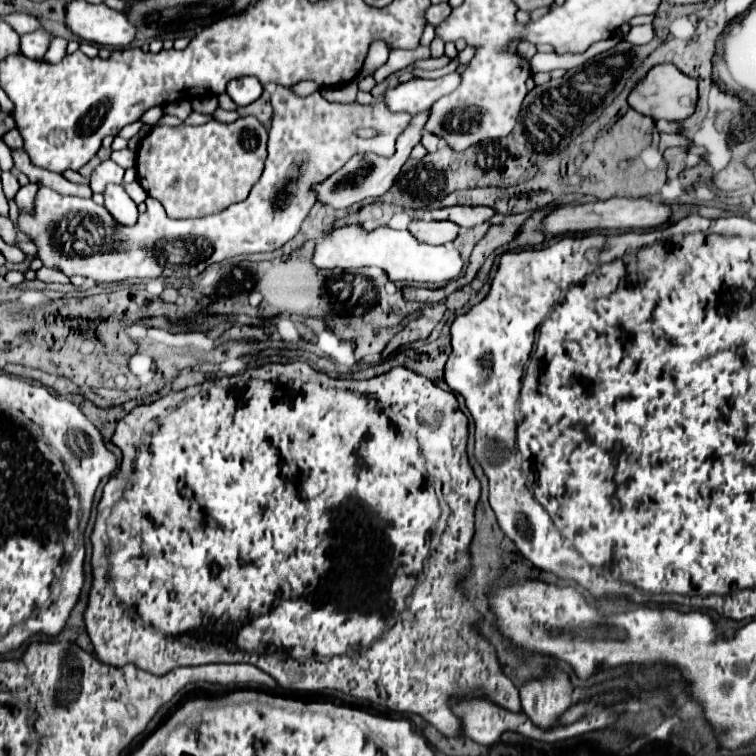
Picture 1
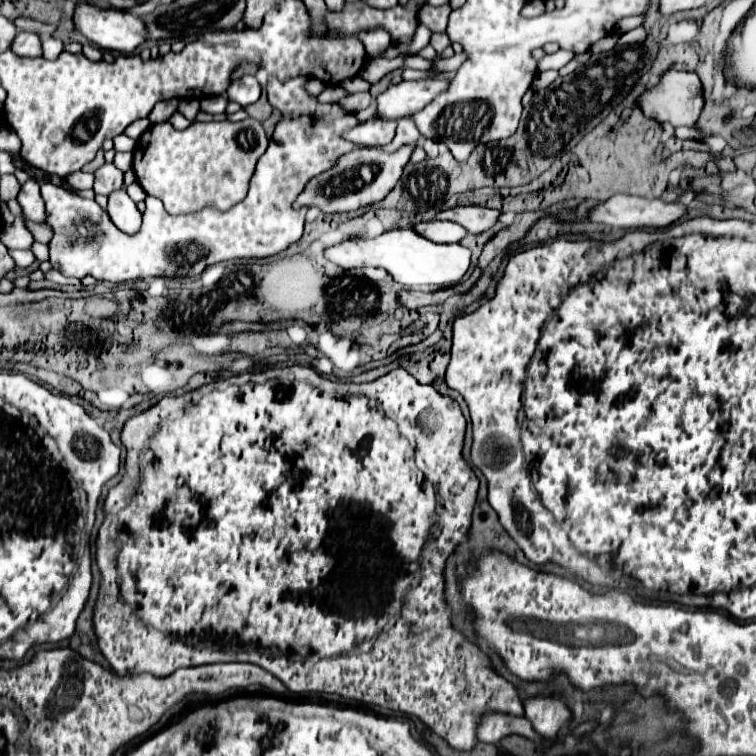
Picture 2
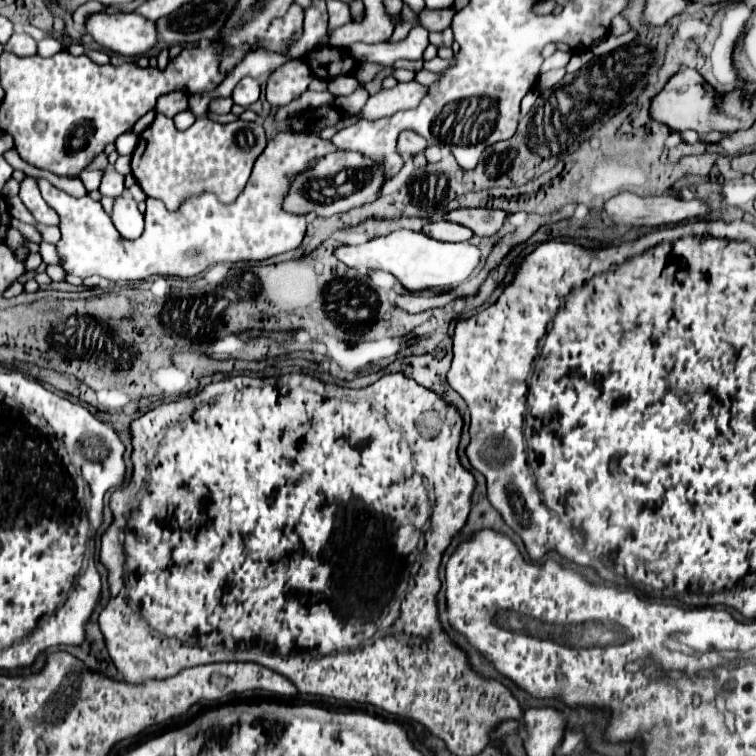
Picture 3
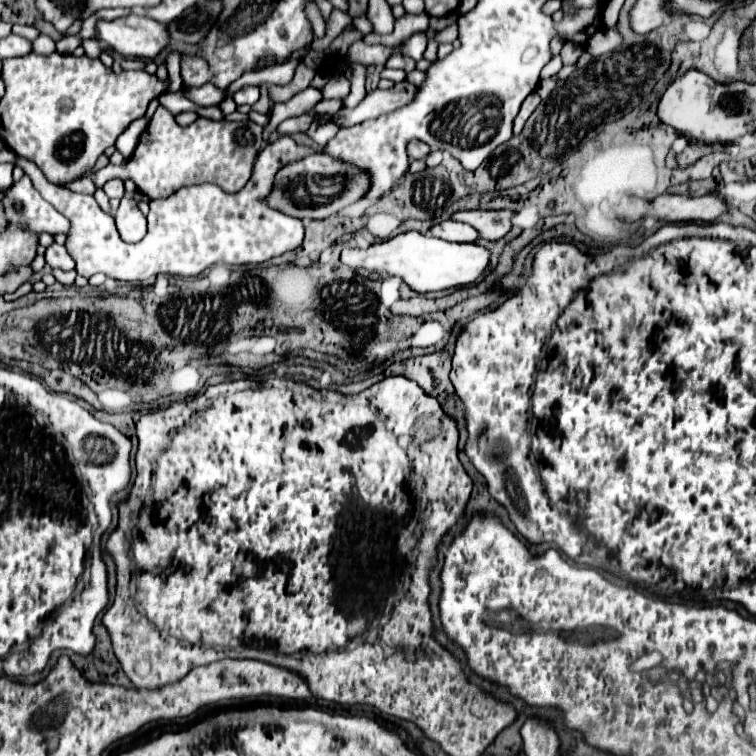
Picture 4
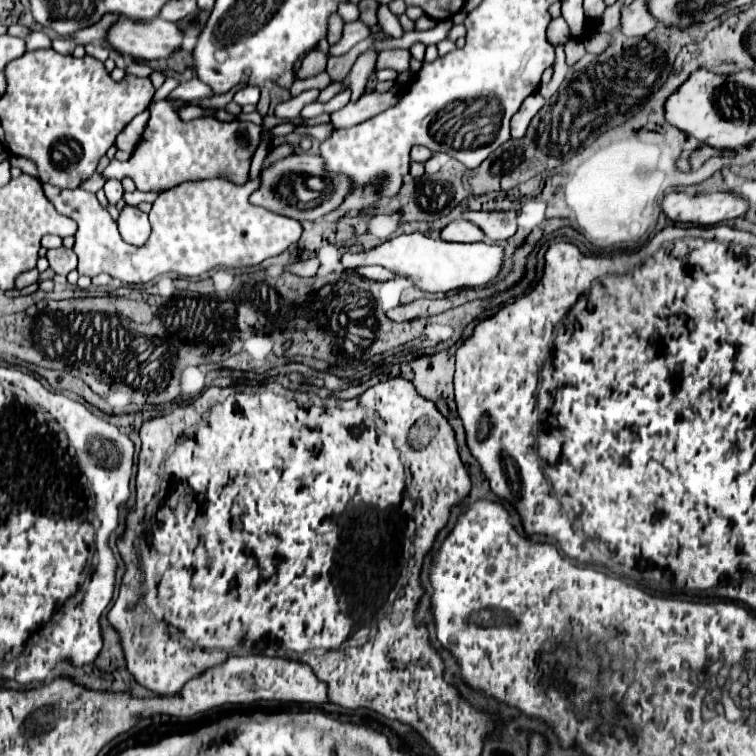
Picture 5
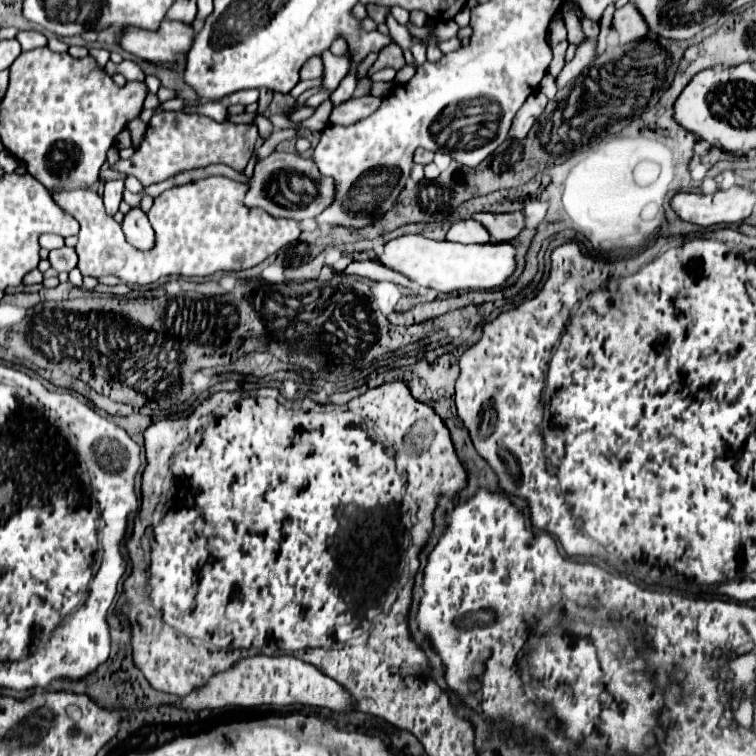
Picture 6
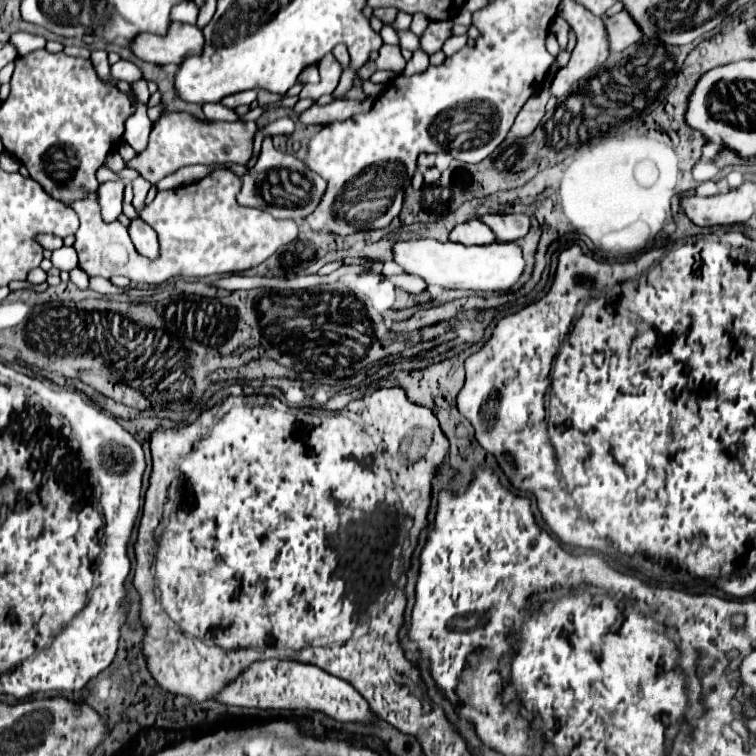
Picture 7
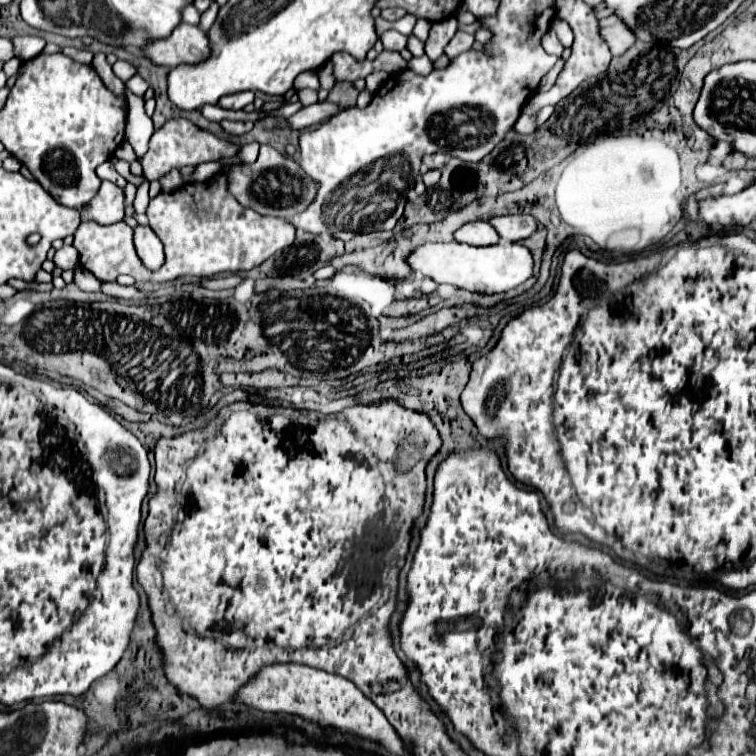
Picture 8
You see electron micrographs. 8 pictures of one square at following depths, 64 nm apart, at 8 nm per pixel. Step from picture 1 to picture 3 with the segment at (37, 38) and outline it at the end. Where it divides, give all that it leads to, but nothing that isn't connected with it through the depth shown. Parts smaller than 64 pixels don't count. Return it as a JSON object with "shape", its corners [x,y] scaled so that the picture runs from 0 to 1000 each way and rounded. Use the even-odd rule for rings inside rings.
{"shape":[[[19,45],[11,58],[5,61],[8,69],[16,69],[21,74],[45,74],[50,66],[48,66],[48,53],[37,45]]]}

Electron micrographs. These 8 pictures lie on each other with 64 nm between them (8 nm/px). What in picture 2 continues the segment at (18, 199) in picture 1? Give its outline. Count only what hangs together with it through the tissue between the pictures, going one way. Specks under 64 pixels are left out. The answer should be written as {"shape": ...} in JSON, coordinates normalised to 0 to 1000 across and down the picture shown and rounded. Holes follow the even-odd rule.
{"shape":[[[40,235],[34,243],[29,245],[22,265],[30,275],[34,291],[45,291],[45,294],[58,291],[58,267],[53,262],[53,246],[48,238]]]}

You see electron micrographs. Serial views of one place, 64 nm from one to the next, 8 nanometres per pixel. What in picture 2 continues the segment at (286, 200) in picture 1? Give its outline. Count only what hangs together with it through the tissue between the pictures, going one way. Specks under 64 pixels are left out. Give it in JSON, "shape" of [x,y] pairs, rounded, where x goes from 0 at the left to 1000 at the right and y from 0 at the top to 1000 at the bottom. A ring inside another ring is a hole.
{"shape":[[[397,101],[385,103],[381,108],[370,108],[365,103],[354,103],[354,116],[352,116],[354,132],[362,143],[370,146],[373,153],[362,167],[362,177],[357,183],[357,193],[352,204],[344,209],[344,217],[339,220],[339,230],[331,241],[328,259],[299,280],[270,275],[270,280],[262,283],[225,286],[212,265],[196,259],[185,304],[180,310],[164,310],[146,291],[140,291],[140,286],[130,288],[130,270],[124,265],[106,262],[66,241],[56,241],[53,246],[56,246],[56,265],[61,272],[61,296],[69,302],[69,317],[63,320],[69,354],[95,368],[122,365],[127,370],[167,373],[196,365],[257,365],[265,362],[272,352],[286,347],[310,344],[310,341],[347,341],[378,331],[386,320],[392,320],[399,312],[402,304],[402,286],[407,275],[386,272],[394,257],[415,233],[439,225],[450,206],[476,196],[476,190],[452,183],[458,172],[479,164],[471,156],[471,151],[463,151],[444,138],[423,138],[418,127],[410,127],[402,118],[406,104],[403,101]],[[526,156],[524,159],[524,180],[516,190],[508,190],[508,193],[497,193],[500,198],[508,198],[508,201],[524,201],[524,196],[529,196],[529,190],[553,190],[556,185],[556,175],[548,164],[545,156]]]}

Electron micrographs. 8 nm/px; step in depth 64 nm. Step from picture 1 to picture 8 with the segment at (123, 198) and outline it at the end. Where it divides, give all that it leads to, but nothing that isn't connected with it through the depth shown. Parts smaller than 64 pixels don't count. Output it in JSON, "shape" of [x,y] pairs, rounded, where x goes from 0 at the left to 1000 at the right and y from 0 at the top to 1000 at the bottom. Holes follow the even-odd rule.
{"shape":[[[180,299],[177,302],[177,325],[185,344],[198,354],[209,357],[217,349],[217,331],[209,312],[201,307],[198,299]]]}

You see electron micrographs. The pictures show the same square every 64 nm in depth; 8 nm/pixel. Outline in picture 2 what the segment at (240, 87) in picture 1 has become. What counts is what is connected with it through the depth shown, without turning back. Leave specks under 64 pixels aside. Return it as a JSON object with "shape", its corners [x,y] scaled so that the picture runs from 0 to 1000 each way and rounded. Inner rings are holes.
{"shape":[[[323,98],[304,108],[302,130],[315,135],[320,143],[328,138],[336,138],[344,130],[344,108],[333,98]]]}

